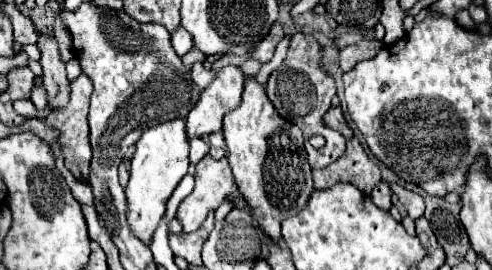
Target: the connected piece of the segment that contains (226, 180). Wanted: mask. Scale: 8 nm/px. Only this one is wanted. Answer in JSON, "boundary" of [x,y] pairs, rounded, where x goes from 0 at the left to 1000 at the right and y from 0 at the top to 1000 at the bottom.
{"boundary":[[[421,570],[421,578],[400,607],[396,696],[392,696],[392,711],[364,756],[364,778],[360,778],[360,815],[368,822],[372,859],[396,859],[396,852],[417,822],[417,807],[425,800],[425,785],[437,778],[437,770],[445,770],[457,741],[470,741],[474,770],[482,770],[482,778],[502,778],[502,785],[510,785],[510,770],[502,763],[494,719],[486,711],[478,667],[474,667],[474,644],[470,644],[470,630],[465,630],[461,585],[433,593],[433,585]]]}

